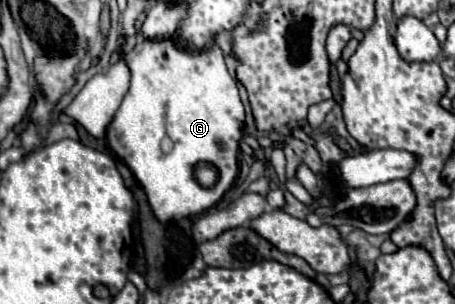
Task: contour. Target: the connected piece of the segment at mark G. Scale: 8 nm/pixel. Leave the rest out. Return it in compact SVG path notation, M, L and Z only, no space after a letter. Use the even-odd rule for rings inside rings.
M172 39L166 41L138 41L136 47L126 55L130 67L130 89L124 95L112 123L108 125L110 149L130 167L136 181L144 187L148 203L158 221L182 219L198 215L210 209L228 189L220 177L216 185L202 187L194 179L194 165L200 161L212 163L222 175L226 171L238 171L238 141L244 135L244 107L238 95L234 77L228 73L222 49L212 45L206 51L178 49ZM170 139L170 151L162 149L162 141Z

